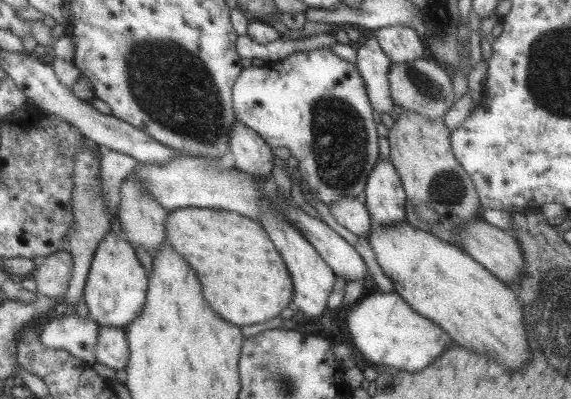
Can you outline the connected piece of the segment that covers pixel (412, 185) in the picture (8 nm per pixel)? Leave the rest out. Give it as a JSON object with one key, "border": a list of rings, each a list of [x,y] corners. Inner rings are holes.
{"border":[[[402,110],[400,117],[393,116],[393,125],[388,131],[387,139],[389,160],[405,192],[404,221],[433,234],[445,243],[460,247],[454,234],[456,227],[464,221],[480,218],[482,207],[471,178],[454,158],[450,146],[450,130],[441,121],[429,121],[415,112]],[[419,203],[435,211],[431,221],[421,219],[413,210]]]}

